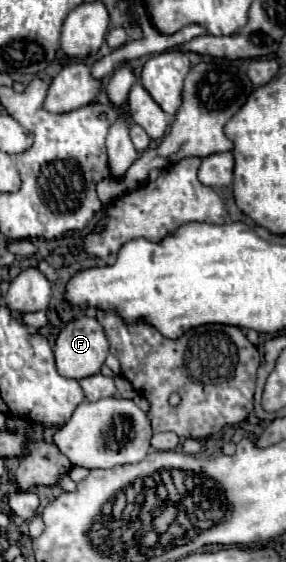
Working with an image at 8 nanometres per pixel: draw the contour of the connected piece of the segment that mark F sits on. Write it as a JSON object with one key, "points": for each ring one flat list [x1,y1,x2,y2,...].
{"points":[[80,317,80,319,74,319,70,321,58,335,56,339,56,345,54,345,54,355,56,355,56,367,58,367,58,373,62,377,68,377,68,379,84,379,84,377,90,377,90,375,96,375,100,373,100,367,104,365,106,361,106,355,108,355,108,339,106,339,106,333,104,333,104,327,92,319,92,317]]}

